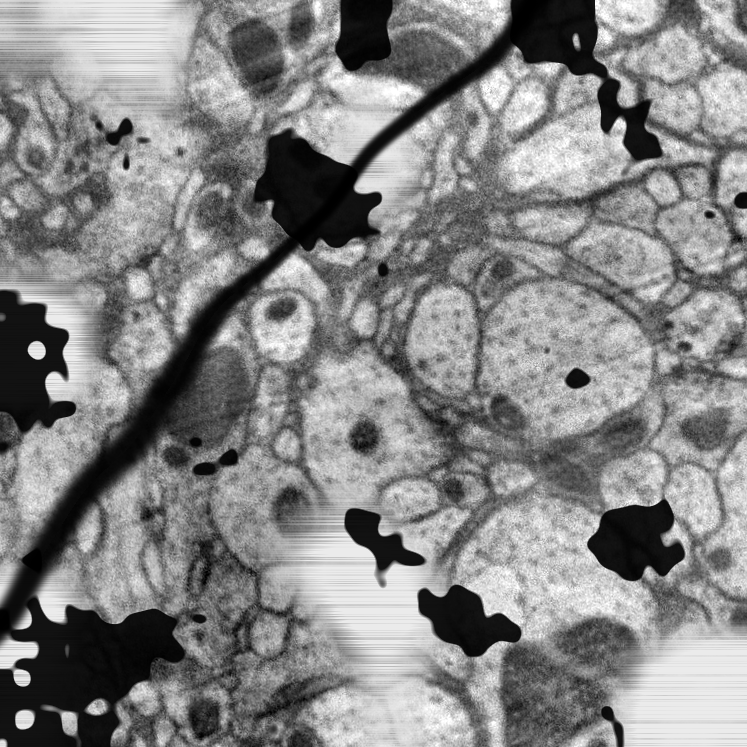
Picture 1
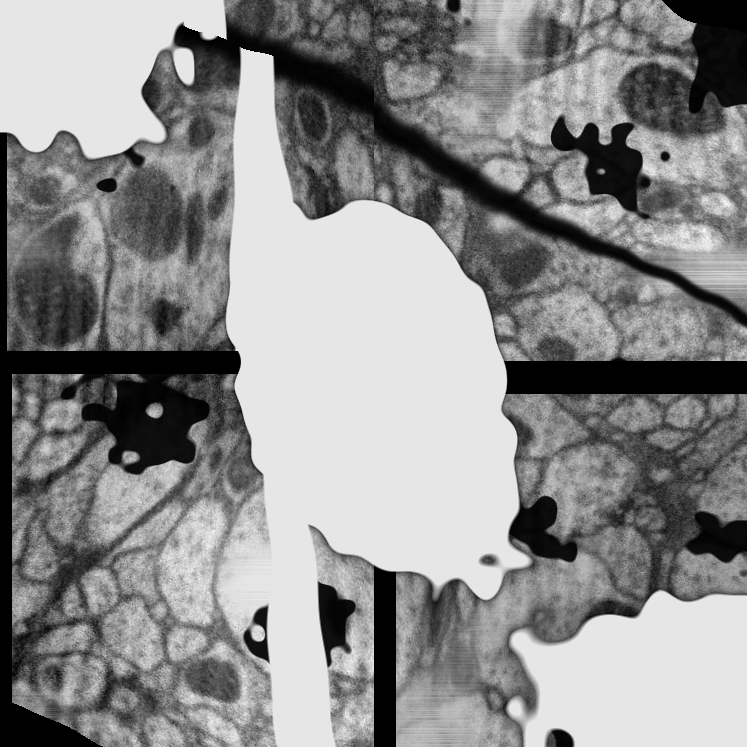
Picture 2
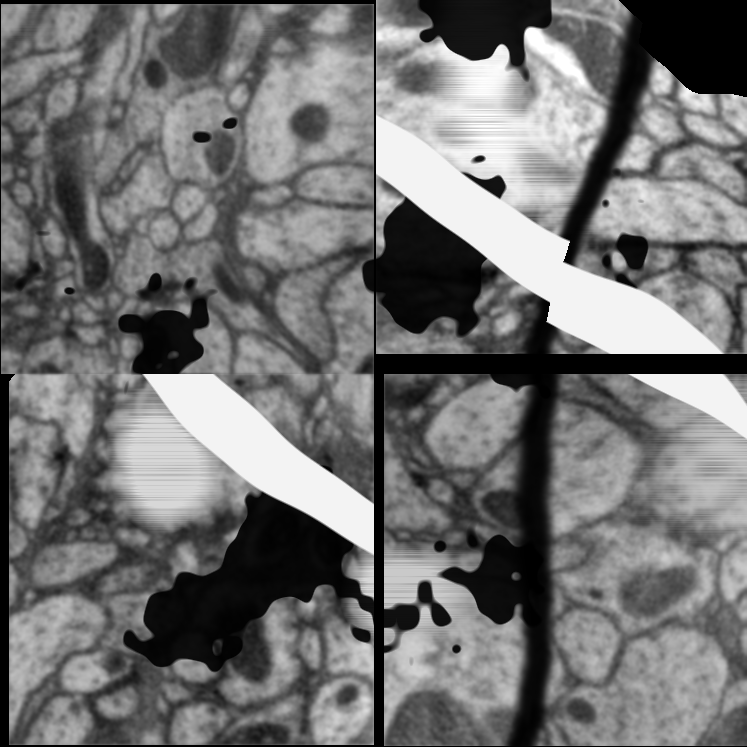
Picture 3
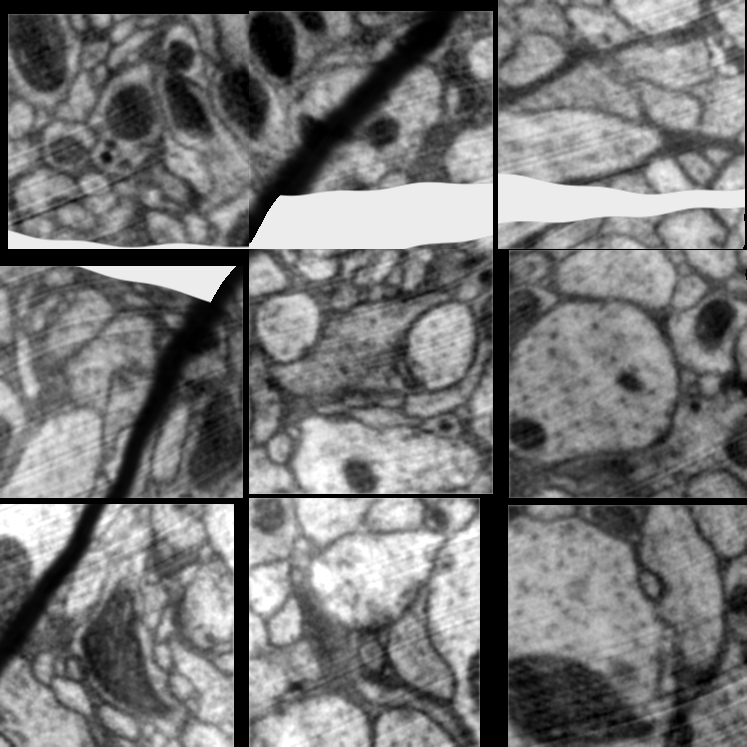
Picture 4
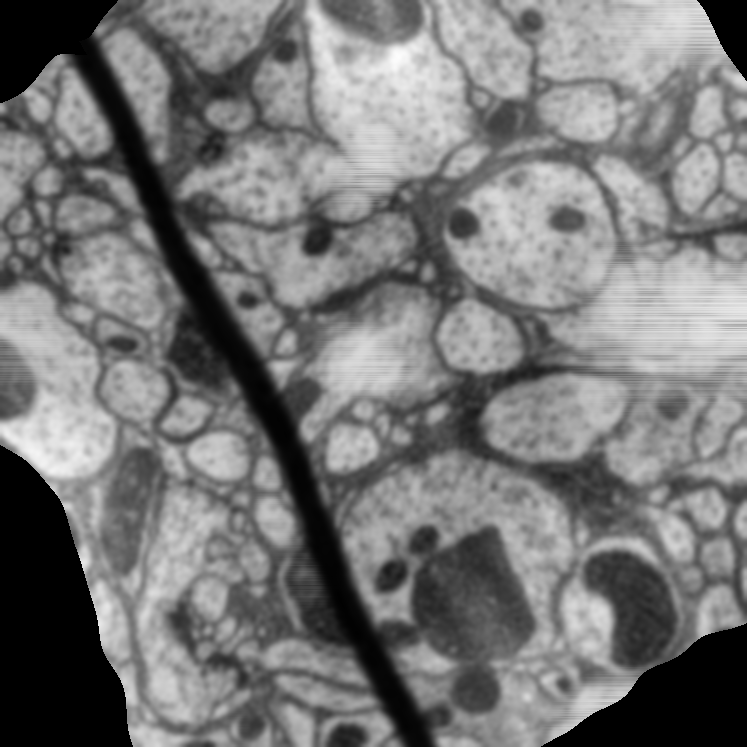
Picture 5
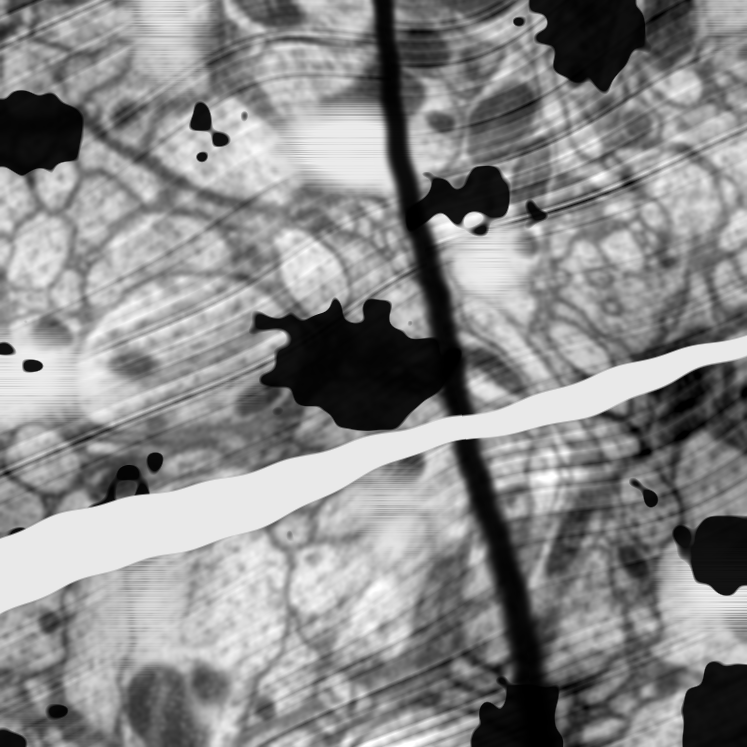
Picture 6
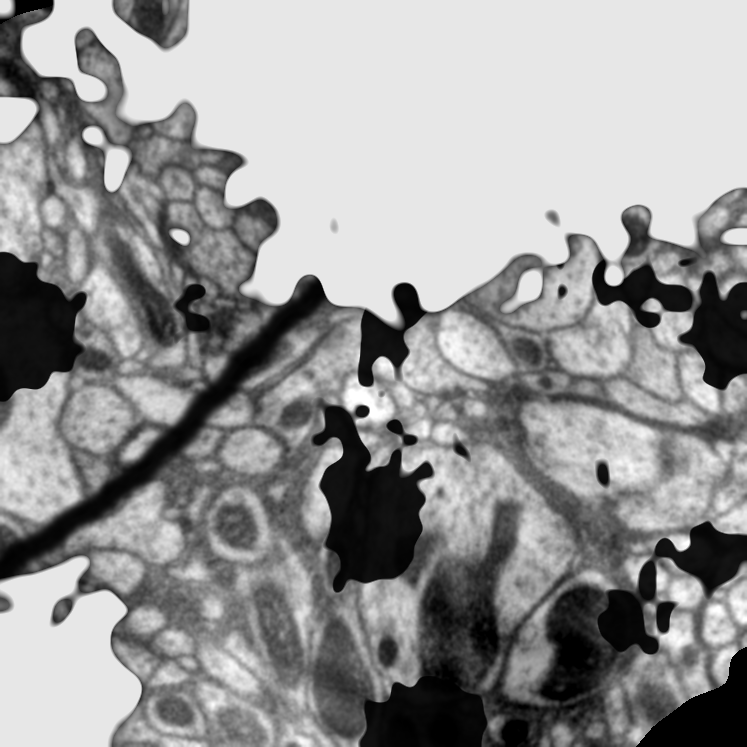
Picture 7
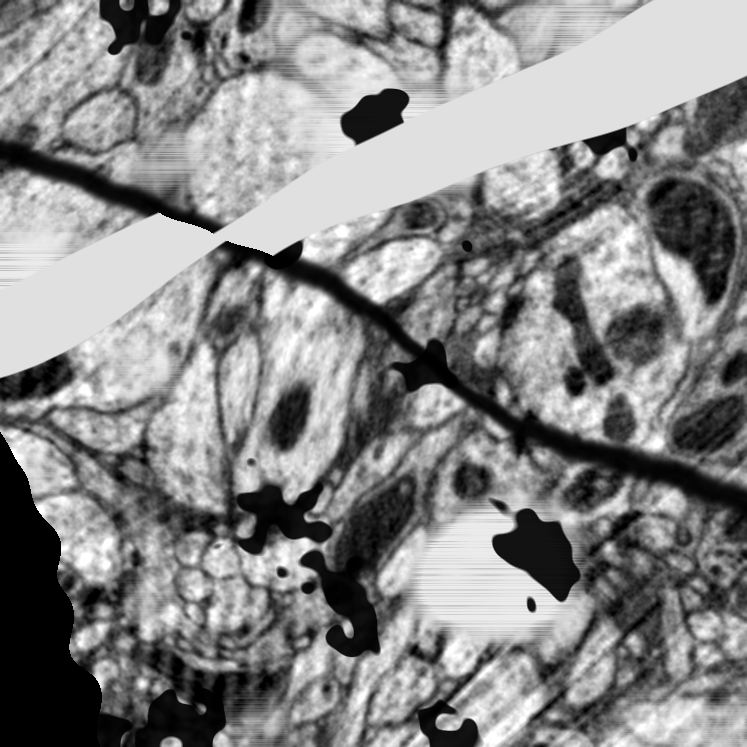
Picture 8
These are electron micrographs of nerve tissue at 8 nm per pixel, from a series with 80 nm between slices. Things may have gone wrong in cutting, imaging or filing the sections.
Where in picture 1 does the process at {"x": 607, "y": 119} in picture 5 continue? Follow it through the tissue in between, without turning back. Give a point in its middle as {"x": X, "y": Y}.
{"x": 691, "y": 500}

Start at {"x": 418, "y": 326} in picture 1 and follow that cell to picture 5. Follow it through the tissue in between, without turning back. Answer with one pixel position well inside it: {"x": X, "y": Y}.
{"x": 476, "y": 336}

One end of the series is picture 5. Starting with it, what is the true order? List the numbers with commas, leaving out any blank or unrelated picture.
5, 6, 7, 2, 4, 8, 3, 1

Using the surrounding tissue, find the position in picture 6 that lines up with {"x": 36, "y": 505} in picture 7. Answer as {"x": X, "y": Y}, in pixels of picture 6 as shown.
{"x": 713, "y": 445}

